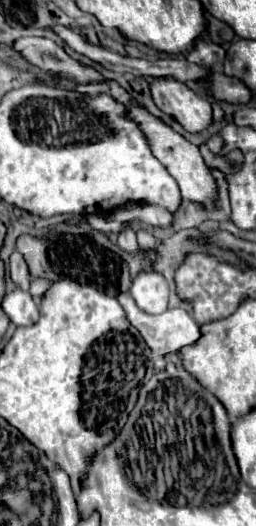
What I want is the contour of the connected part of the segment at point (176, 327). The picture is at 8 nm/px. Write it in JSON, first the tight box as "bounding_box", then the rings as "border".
{"bounding_box":[118,293,202,355],"border":[[[122,293],[118,299],[128,315],[128,321],[140,331],[146,345],[156,355],[178,355],[182,347],[194,345],[202,337],[200,325],[184,309],[168,309],[162,315],[146,315],[136,307],[128,293]]]}

